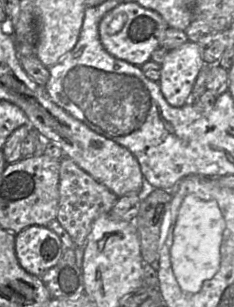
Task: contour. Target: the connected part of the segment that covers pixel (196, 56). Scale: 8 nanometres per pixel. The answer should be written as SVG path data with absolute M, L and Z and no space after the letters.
M187 41L169 50L161 63L160 90L172 107L188 103L200 70L206 65L198 44Z

